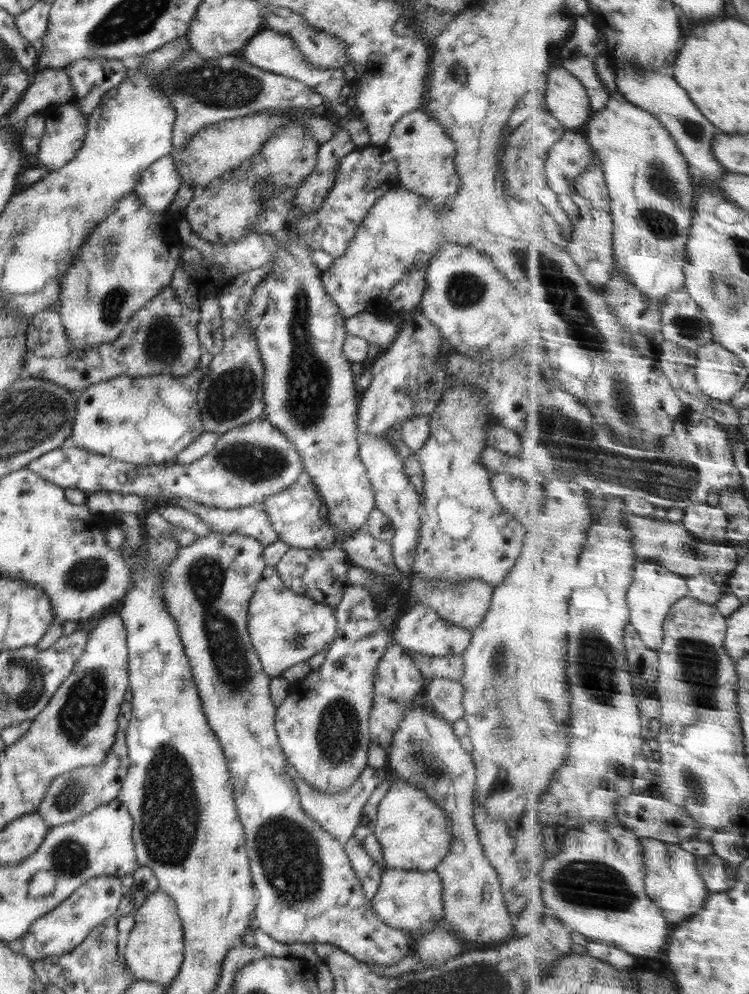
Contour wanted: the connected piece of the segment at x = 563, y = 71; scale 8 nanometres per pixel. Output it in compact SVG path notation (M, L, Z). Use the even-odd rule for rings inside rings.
M558 53L555 65L552 67L552 70L550 70L550 82L547 85L545 98L547 100L547 109L552 112L557 119L560 119L568 130L578 128L578 126L590 122L595 113L588 89L586 89L586 86L578 77L566 69L563 62L559 60Z

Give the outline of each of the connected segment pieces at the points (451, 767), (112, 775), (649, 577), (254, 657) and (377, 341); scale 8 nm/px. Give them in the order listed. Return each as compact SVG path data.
M417 699L412 701L405 710L402 720L394 731L391 743L384 749L390 772L396 778L423 790L440 808L445 810L449 818L454 841L449 844L448 852L435 871L441 878L443 909L450 928L453 928L462 940L472 942L472 944L492 944L492 942L504 942L513 938L516 926L505 905L496 869L486 858L474 826L476 769L471 755L462 748L459 738L454 735L453 725L432 710L424 700Z
M130 702L121 704L117 718L118 728L114 744L107 752L102 764L91 767L78 767L69 770L61 777L56 777L49 786L45 797L36 812L45 820L48 827L60 826L74 822L81 814L94 810L97 806L108 804L119 795L122 781L127 777L129 758L125 741L126 729L130 720Z
M657 563L637 564L635 582L629 592L629 603L632 610L632 622L641 634L643 641L655 651L665 646L665 625L673 606L690 595L688 580L682 574L676 574Z
M210 532L206 536L198 537L198 539L192 544L182 546L178 549L176 557L170 561L170 565L162 567L162 574L164 574L164 581L160 585L160 594L162 594L163 601L165 602L166 610L170 612L170 616L176 620L178 624L178 634L182 639L184 645L184 652L188 657L191 671L194 677L194 683L198 690L198 696L200 697L204 714L206 715L210 728L214 731L220 746L222 747L224 756L230 773L230 783L233 788L233 795L235 800L235 807L237 808L238 818L243 825L245 832L245 847L249 858L249 865L251 870L251 877L253 880L254 890L256 892L256 904L253 912L252 924L255 928L263 930L266 934L274 937L274 940L282 941L283 943L308 943L308 944L333 944L337 946L341 951L347 952L350 956L361 960L362 962L372 964L387 964L392 965L394 962L408 956L409 946L411 943L411 936L406 931L392 928L387 924L384 924L379 919L379 915L375 912L369 904L369 900L364 896L363 888L360 879L353 871L352 865L344 851L344 845L338 842L329 832L324 831L316 822L312 820L302 808L299 801L299 794L294 784L294 781L287 773L286 767L288 762L285 754L282 752L277 732L275 729L275 712L276 706L272 702L270 695L269 685L272 680L271 676L268 676L262 668L258 654L254 648L252 648L251 635L248 634L248 621L250 621L248 608L249 600L256 592L258 580L262 578L262 571L265 570L266 564L263 558L264 547L250 536L236 533L220 533Z
M368 310L345 317L344 324L348 333L367 340L369 346L377 346L381 352L390 347L400 331L400 326L395 322L380 319L375 312Z

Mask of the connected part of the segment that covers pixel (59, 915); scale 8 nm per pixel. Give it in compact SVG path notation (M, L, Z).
M97 876L88 879L54 910L38 917L22 937L21 954L28 960L38 960L47 956L62 956L74 950L90 931L107 918L117 915L120 901L127 895L122 880L117 876Z

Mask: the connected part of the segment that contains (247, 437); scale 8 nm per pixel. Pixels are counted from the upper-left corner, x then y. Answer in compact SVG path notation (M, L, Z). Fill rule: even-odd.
M265 418L222 433L213 450L192 464L172 463L169 467L165 463L130 464L78 447L58 447L35 458L27 467L64 489L138 495L162 504L186 497L196 504L226 510L250 505L260 507L265 498L288 488L305 471L293 442Z

